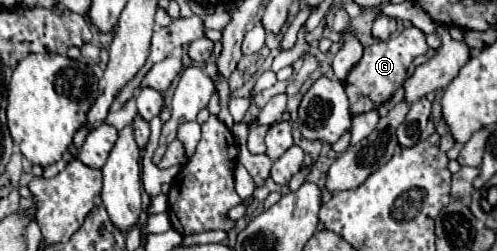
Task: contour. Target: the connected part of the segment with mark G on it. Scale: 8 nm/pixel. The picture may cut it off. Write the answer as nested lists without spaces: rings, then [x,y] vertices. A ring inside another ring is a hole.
[[[415,26],[405,28],[397,38],[393,36],[387,42],[377,42],[377,44],[367,46],[363,58],[355,64],[355,68],[345,78],[345,90],[349,96],[349,104],[351,104],[351,114],[355,116],[355,114],[375,110],[385,100],[389,100],[401,88],[411,62],[417,56],[425,54],[427,50],[429,50],[429,46],[425,42],[425,34]]]

